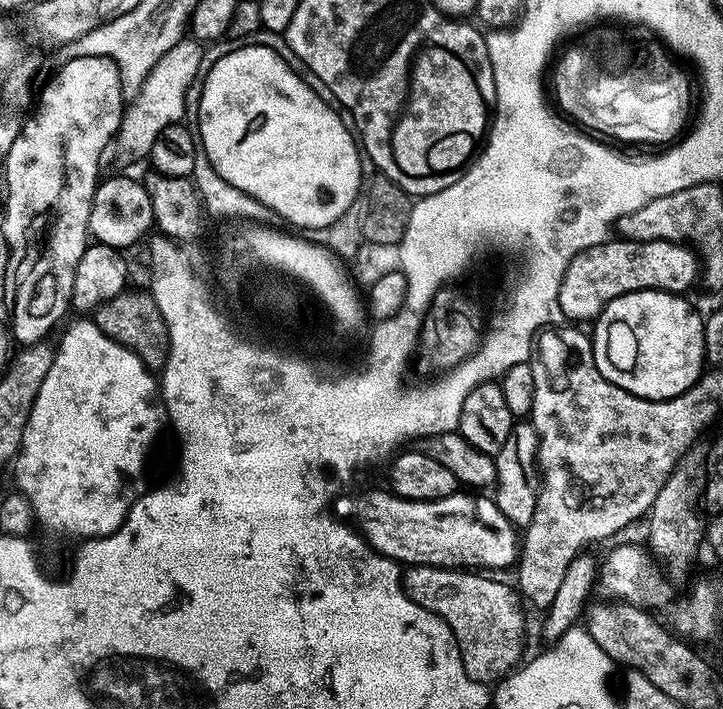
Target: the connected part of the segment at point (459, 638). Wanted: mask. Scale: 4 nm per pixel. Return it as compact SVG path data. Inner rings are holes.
M413 564L402 572L404 593L418 606L440 616L450 626L462 658L462 666L471 680L489 682L507 677L521 663L520 651L524 648L524 608L517 589L500 580L491 580L491 575L477 574L472 570L435 568L429 564Z

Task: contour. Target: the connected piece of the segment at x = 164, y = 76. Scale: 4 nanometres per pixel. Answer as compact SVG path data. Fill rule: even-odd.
M185 38L179 40L158 62L144 79L140 88L135 89L136 96L127 101L120 129L116 131L114 147L110 157L117 164L117 169L124 170L127 164L136 164L139 160L149 159L152 147L158 134L171 124L179 124L186 115L186 90L190 90L190 82L194 82L194 74L198 74L198 65L202 63L205 45L199 40Z

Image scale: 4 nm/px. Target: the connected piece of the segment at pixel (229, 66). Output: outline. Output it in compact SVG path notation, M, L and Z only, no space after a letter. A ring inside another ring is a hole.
M251 44L218 58L210 70L198 109L199 147L206 158L210 158L214 170L218 170L230 186L251 196L257 205L273 208L282 219L300 228L315 230L330 226L346 214L362 188L362 152L357 137L345 117L323 95L320 97L274 49Z

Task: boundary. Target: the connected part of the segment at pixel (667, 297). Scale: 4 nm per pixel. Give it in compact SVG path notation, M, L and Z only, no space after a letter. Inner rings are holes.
M646 288L643 292L627 292L609 302L594 321L591 329L594 362L602 374L614 386L647 400L669 400L680 396L694 386L706 368L704 350L705 317L692 309L692 304L675 292L658 292Z

